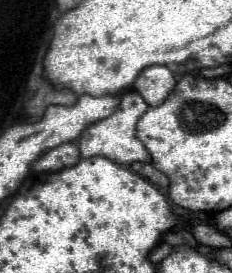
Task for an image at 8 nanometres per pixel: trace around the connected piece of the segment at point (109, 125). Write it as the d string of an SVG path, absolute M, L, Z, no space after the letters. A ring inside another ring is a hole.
M126 92L126 94L122 96L120 108L118 108L112 116L104 118L104 120L92 124L92 126L88 126L88 128L82 132L82 136L80 136L80 140L78 140L80 158L104 156L104 158L110 158L112 162L124 164L124 166L130 166L132 162L150 162L148 150L146 150L144 144L136 138L136 122L138 122L138 118L140 118L146 110L148 110L148 104L144 102L144 98L142 98L138 92Z

